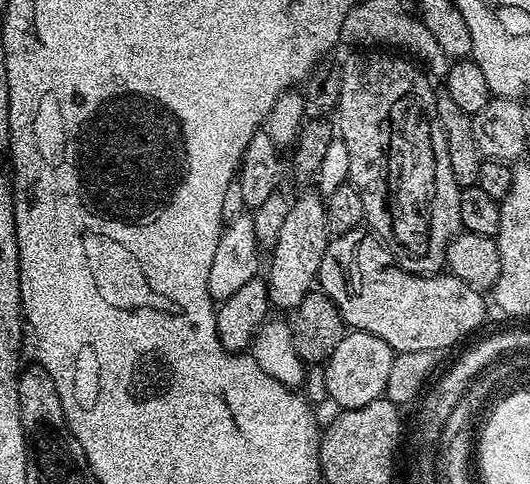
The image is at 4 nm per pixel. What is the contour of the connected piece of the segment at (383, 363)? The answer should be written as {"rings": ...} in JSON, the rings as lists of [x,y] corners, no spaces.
{"rings":[[[345,332],[342,343],[334,347],[334,355],[323,366],[324,389],[334,404],[341,410],[366,407],[366,403],[374,403],[374,399],[384,396],[386,379],[390,379],[393,352],[390,346],[378,335]]]}

